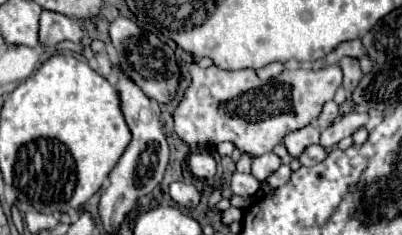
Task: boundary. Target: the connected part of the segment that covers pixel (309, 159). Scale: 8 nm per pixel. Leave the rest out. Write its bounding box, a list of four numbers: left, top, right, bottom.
[298,145,326,165]

